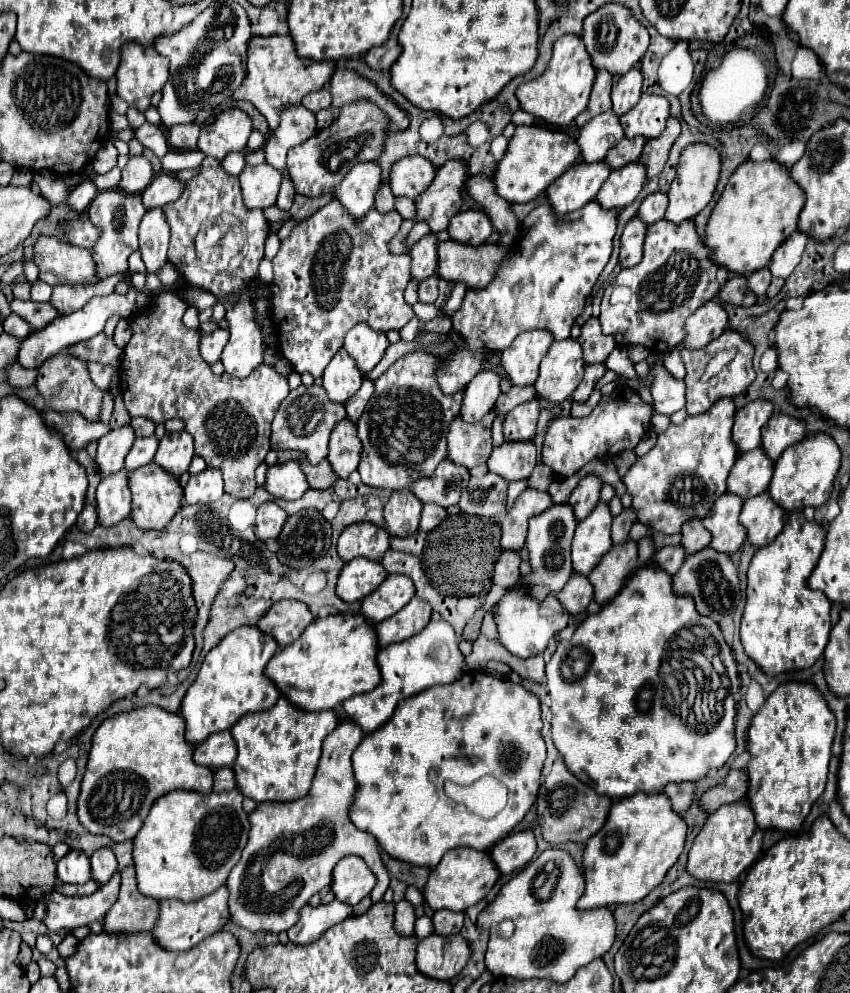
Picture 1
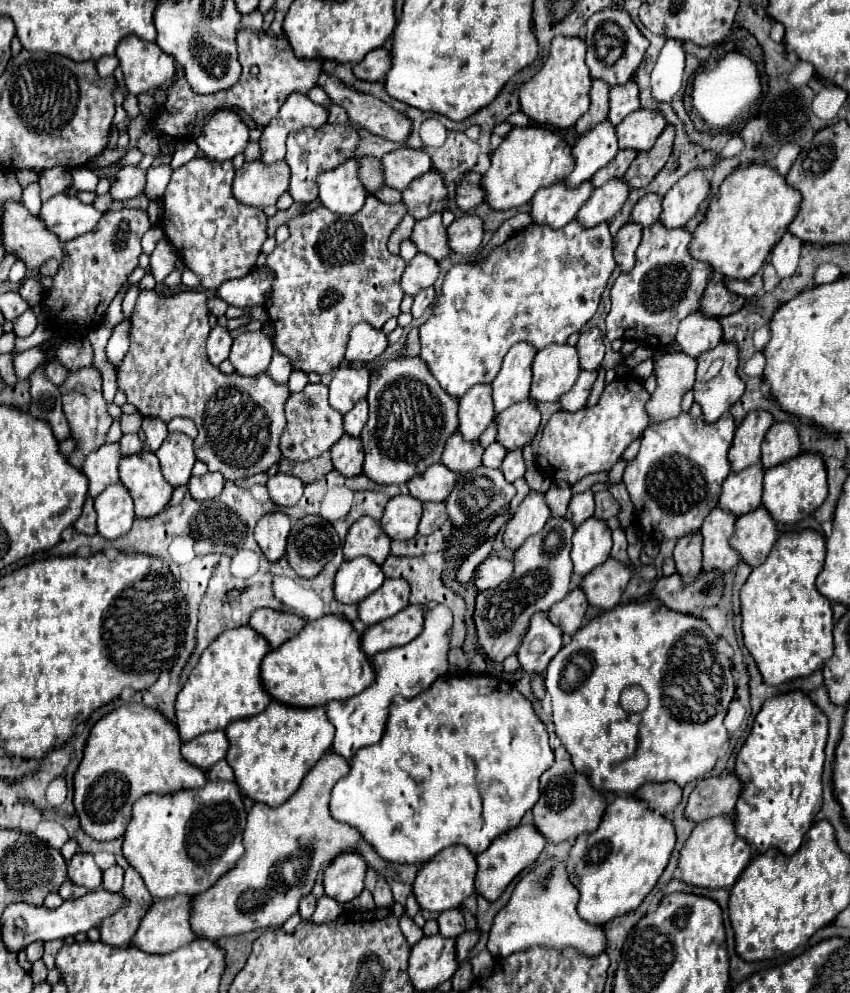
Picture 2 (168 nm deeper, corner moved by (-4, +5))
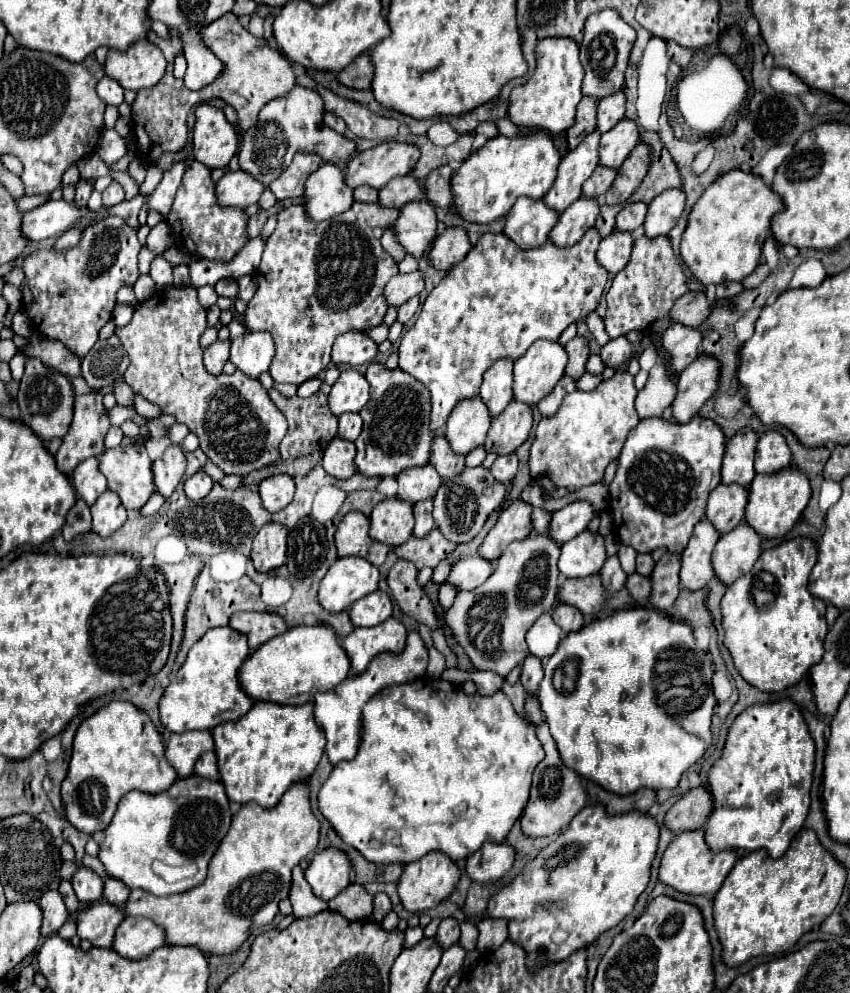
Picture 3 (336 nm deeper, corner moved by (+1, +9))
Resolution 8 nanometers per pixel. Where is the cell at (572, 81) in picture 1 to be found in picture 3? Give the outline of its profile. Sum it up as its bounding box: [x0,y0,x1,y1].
[509,37,583,133]

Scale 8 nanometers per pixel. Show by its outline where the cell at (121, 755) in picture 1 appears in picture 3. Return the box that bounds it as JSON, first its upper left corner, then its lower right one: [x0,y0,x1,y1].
[61,701,177,833]

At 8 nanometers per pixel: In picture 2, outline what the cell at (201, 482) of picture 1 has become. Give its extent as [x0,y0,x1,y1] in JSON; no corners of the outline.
[188,473,224,501]

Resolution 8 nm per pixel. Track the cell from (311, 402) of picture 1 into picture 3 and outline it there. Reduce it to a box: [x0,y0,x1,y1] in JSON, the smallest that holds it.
[269,389,337,459]

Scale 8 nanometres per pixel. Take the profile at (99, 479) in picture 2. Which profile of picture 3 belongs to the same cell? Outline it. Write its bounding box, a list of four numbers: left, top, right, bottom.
[71,457,107,505]

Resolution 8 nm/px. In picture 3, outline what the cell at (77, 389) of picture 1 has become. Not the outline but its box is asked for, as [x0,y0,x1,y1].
[55,391,109,475]

